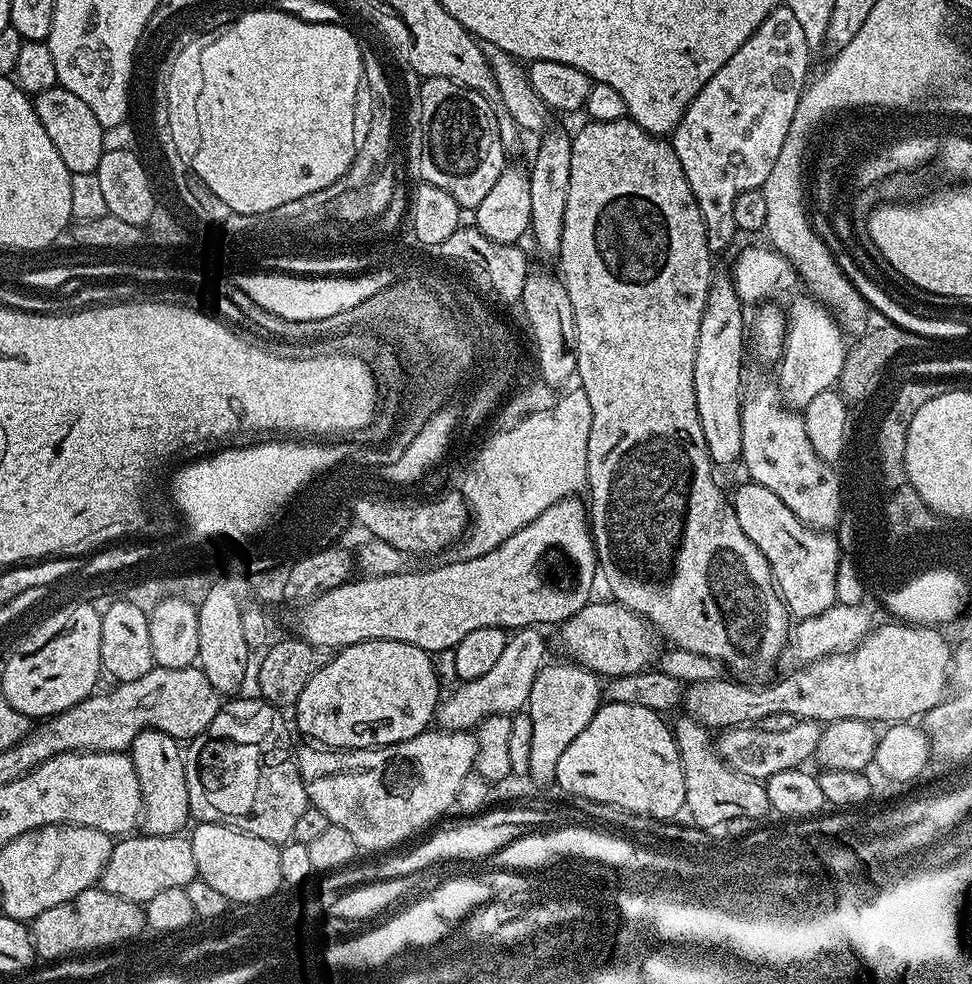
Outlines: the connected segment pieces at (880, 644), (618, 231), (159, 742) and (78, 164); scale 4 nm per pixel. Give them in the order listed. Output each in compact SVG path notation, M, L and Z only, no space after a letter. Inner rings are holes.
M907 622L893 623L894 624L884 624L881 628L880 625L873 627L872 631L869 632L856 647L850 649L848 652L836 652L832 656L823 656L821 660L815 660L813 664L797 667L795 670L792 670L789 676L782 677L777 684L764 684L761 688L755 688L752 684L739 684L736 680L721 678L687 685L682 701L683 711L687 713L687 715L694 717L699 724L704 725L704 727L709 730L727 730L729 728L739 728L741 726L756 726L770 714L790 714L802 720L814 720L817 722L831 722L833 720L845 720L846 718L866 720L869 722L877 722L876 720L884 720L883 722L912 722L917 718L923 718L927 712L934 710L934 706L938 706L944 701L944 697L949 691L954 648L953 645L948 645L948 640L940 633L942 631L939 627Z
M631 118L615 120L614 122L598 122L593 120L585 123L585 128L580 133L572 136L572 153L570 154L570 191L566 193L566 218L562 218L562 242L558 253L558 261L560 260L560 272L558 276L564 282L565 288L570 296L570 305L573 306L573 334L576 336L576 373L578 377L579 387L584 389L586 398L590 398L590 414L592 415L592 425L590 426L590 438L588 439L588 449L586 450L586 466L588 467L588 483L587 487L592 488L592 506L590 502L590 527L592 530L592 540L596 544L596 559L598 561L599 571L602 573L602 580L608 583L608 588L612 591L611 599L615 603L626 606L631 612L638 613L644 617L661 637L664 636L675 647L682 650L690 650L694 654L702 654L706 658L715 660L717 664L725 669L733 668L736 672L764 672L767 668L772 668L776 664L776 659L785 655L788 647L788 637L790 635L790 613L784 604L780 593L776 591L776 582L772 578L772 571L768 565L768 559L762 554L762 550L758 550L758 546L754 546L754 542L750 542L750 538L746 538L746 534L742 534L742 526L738 526L738 518L736 511L732 509L732 501L722 489L716 485L716 480L712 477L714 465L708 447L704 442L702 434L702 426L698 422L698 402L694 402L694 358L696 357L696 347L698 346L698 326L702 322L702 314L706 306L706 298L708 291L714 279L714 271L712 272L712 260L714 253L708 249L708 239L706 238L706 226L702 222L702 214L698 210L698 202L694 198L694 194L690 190L690 182L686 182L686 174L682 174L682 166L676 157L676 151L672 149L671 143L667 139L652 136L646 130L642 130L642 126L638 126Z
M148 728L138 734L138 738L134 738L130 755L142 794L143 831L150 836L175 836L183 833L189 827L190 813L181 741L162 730Z
M59 86L35 93L34 103L38 122L42 122L50 142L54 142L54 150L58 150L62 162L66 162L68 171L78 174L95 172L106 150L103 142L105 128L100 125L98 118L94 118L90 106L86 106L86 102L78 98L78 94L70 94L70 90Z

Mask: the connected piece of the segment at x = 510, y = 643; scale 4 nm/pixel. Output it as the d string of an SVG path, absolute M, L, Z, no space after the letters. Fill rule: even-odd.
M539 627L513 631L506 642L506 650L502 650L502 658L498 658L497 664L487 674L465 680L451 689L438 708L439 727L449 732L467 732L488 716L506 716L521 711L530 698L534 678L538 678L546 663L544 655L548 652L548 644L540 632L543 631Z

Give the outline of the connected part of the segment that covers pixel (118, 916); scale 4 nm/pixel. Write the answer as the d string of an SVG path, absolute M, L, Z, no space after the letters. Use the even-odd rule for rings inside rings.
M99 886L82 890L72 900L50 910L42 910L30 921L32 945L37 957L44 962L64 962L69 958L80 958L85 954L96 954L113 946L123 945L123 940L135 941L140 931L145 931L146 921L143 907L126 898L118 898Z

